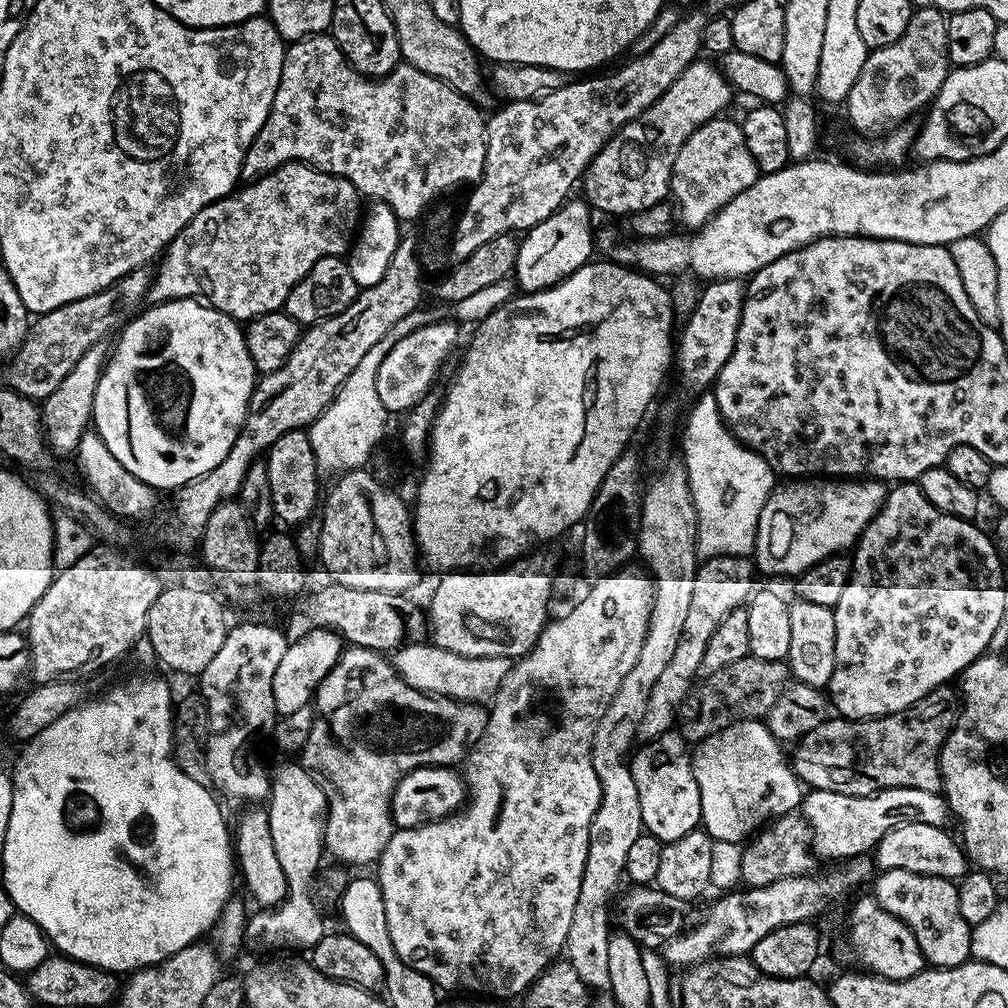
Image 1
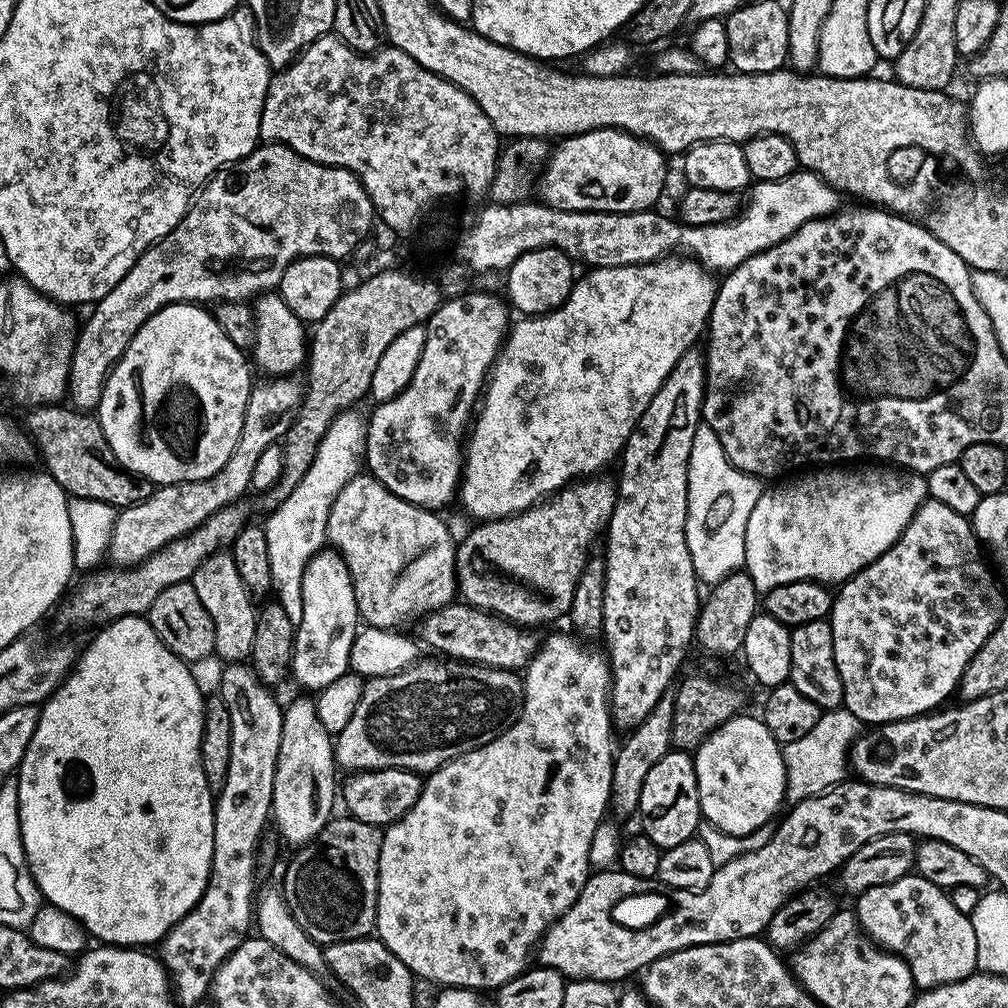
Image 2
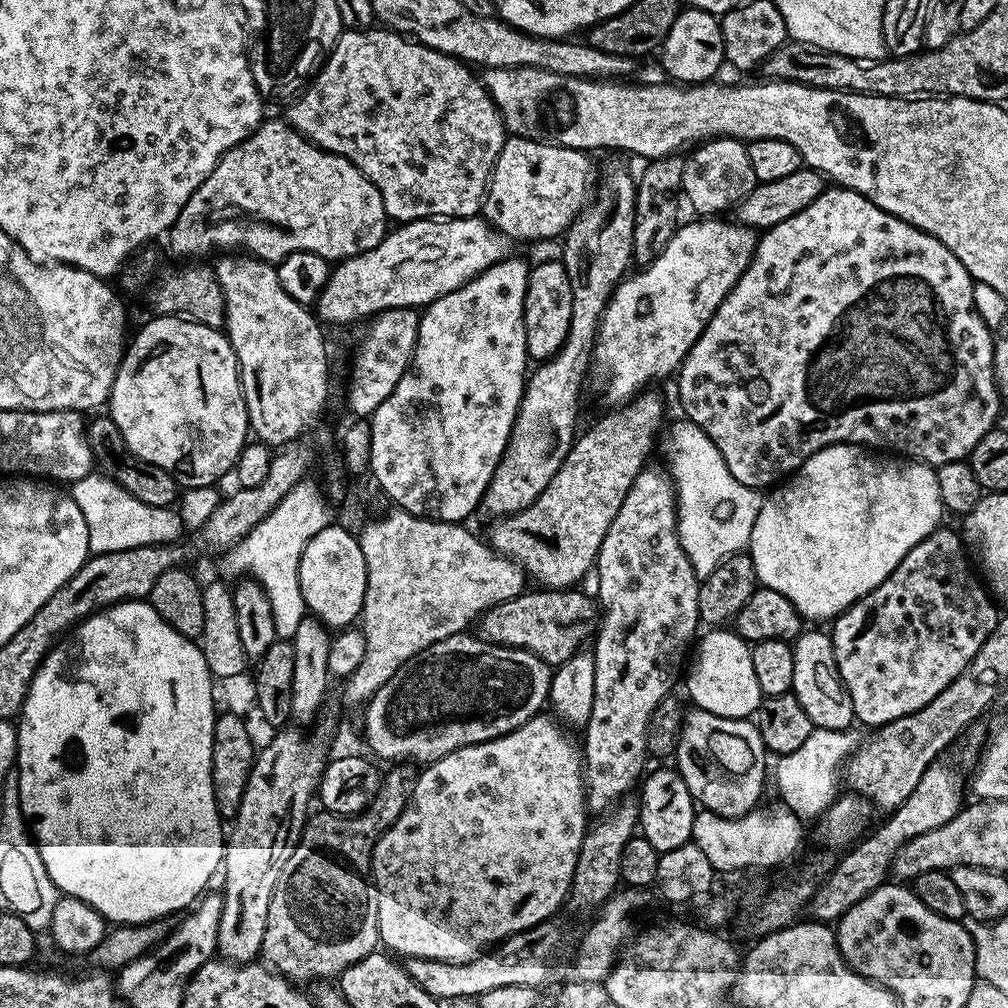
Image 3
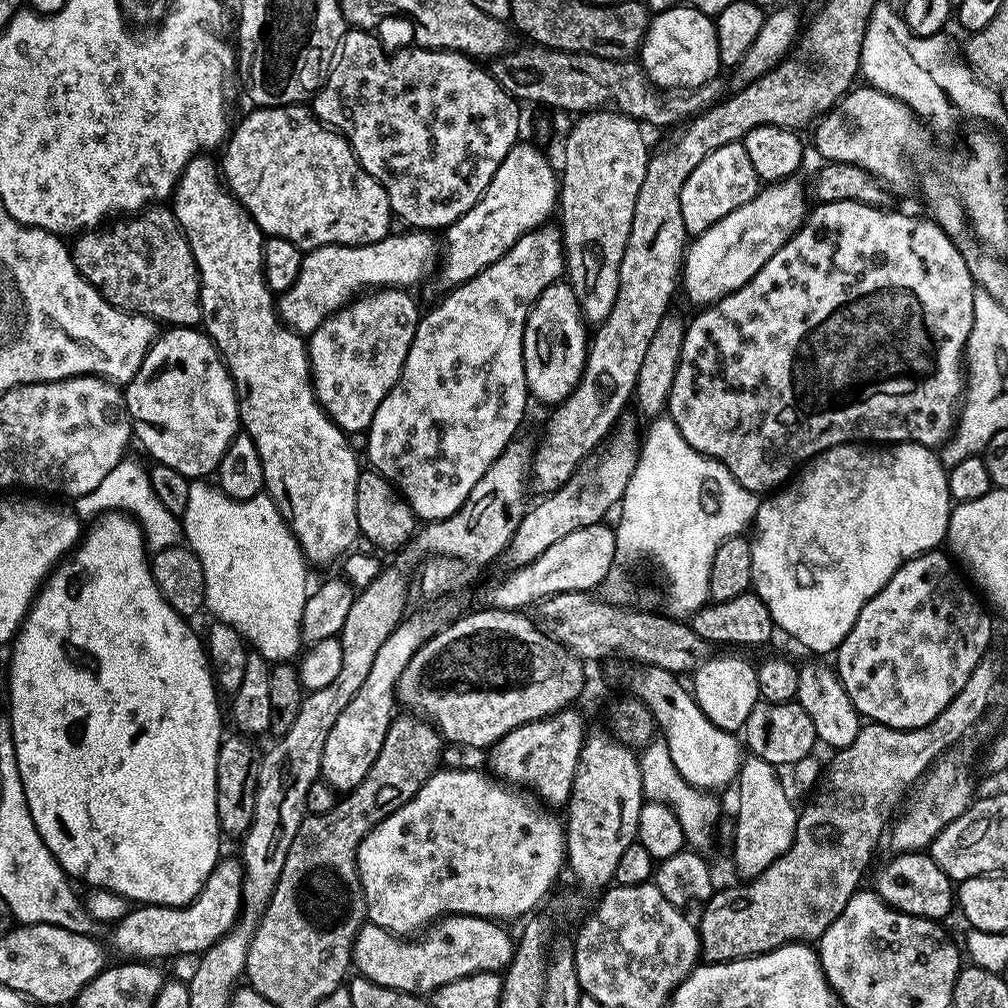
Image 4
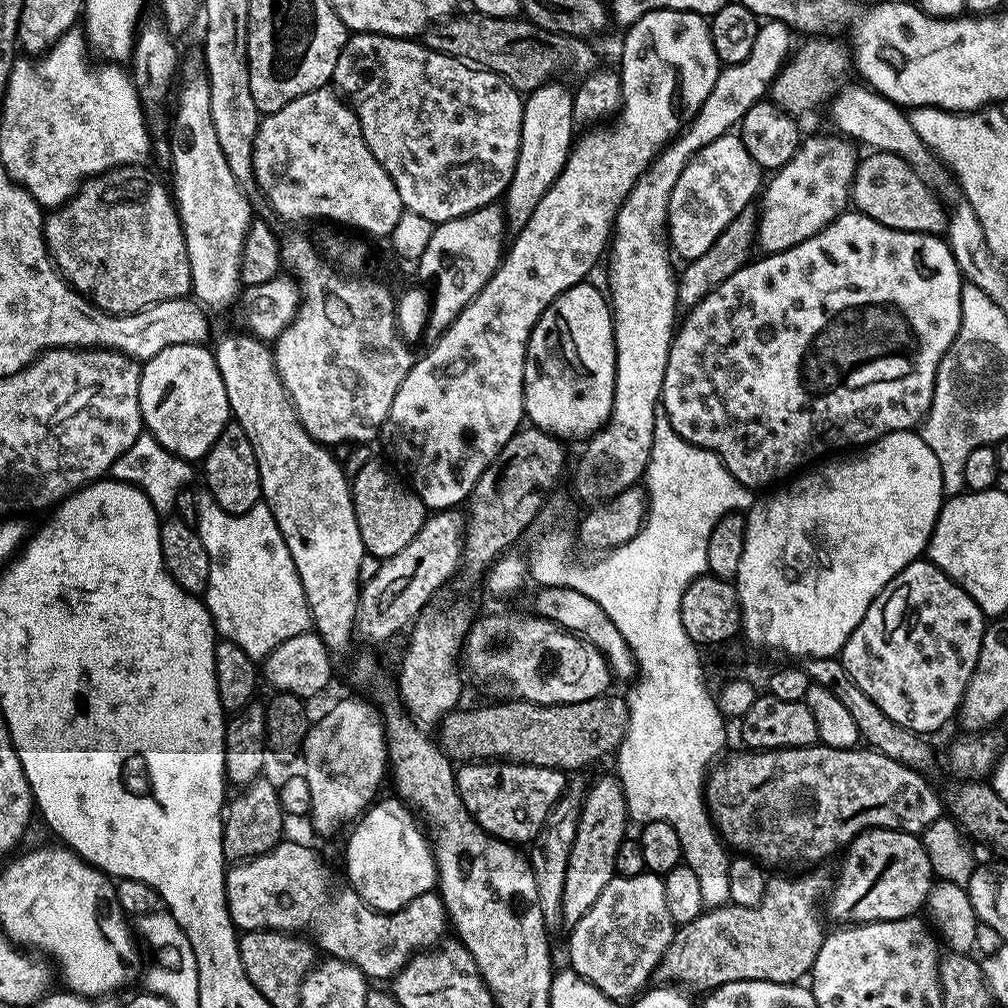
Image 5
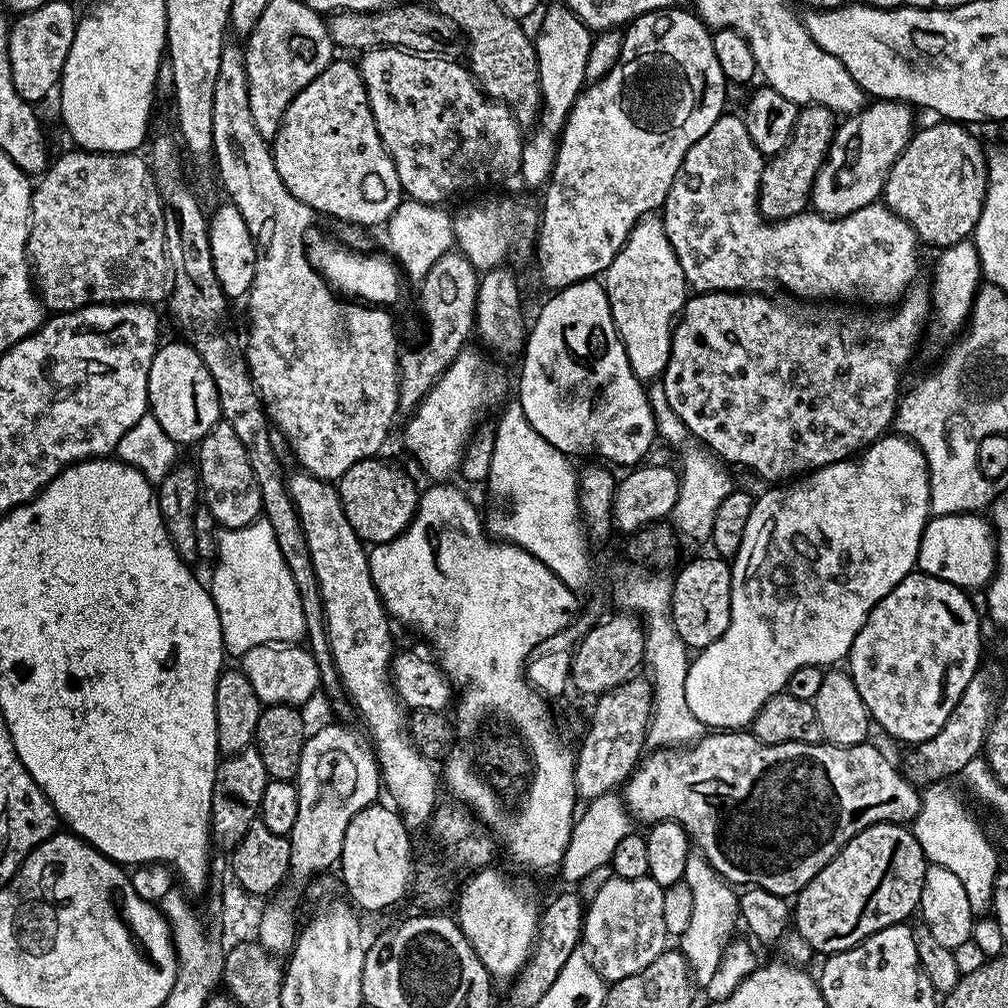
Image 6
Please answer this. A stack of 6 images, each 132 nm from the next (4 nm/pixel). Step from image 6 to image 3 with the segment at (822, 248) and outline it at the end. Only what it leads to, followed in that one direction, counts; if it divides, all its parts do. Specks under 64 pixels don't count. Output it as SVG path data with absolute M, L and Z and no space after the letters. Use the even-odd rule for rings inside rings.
M731 138L705 140L695 149L692 157L684 160L684 177L680 183L682 196L688 199L695 215L700 218L716 218L727 210L735 209L750 190L757 186L754 166L750 166L750 154L745 141Z

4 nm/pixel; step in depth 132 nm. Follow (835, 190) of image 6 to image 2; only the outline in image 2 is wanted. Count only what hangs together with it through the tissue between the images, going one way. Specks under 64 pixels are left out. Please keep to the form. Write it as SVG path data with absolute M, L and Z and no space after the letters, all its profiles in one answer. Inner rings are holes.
M669 254L658 260L651 260L648 264L631 264L630 266L618 266L617 268L592 268L584 277L577 279L572 285L570 294L566 298L566 302L562 302L562 306L555 308L553 312L549 312L542 316L524 316L520 321L513 323L508 329L508 335L504 338L504 345L500 347L500 352L496 356L496 363L493 364L491 372L488 374L488 379L484 385L482 393L482 403L478 408L478 415L475 417L474 423L471 425L470 431L466 436L466 447L464 448L464 470L462 479L458 489L459 503L464 503L464 508L473 516L473 521L483 522L486 520L497 520L498 518L506 518L513 516L516 512L525 512L528 508L533 508L535 504L539 504L541 500L551 497L552 493L560 491L567 484L573 483L581 478L591 477L599 468L604 468L612 459L615 461L617 457L624 451L624 443L630 438L630 434L634 430L634 426L642 418L642 414L646 410L646 406L650 406L650 398L654 398L654 394L658 394L658 390L662 386L662 382L666 378L666 374L670 374L670 370L674 370L674 366L678 362L678 358L682 358L682 354L686 354L688 348L693 347L697 343L696 339L705 335L708 327L708 316L712 313L714 306L714 298L716 297L716 289L718 280L715 275L704 265L691 258L685 258L680 254Z

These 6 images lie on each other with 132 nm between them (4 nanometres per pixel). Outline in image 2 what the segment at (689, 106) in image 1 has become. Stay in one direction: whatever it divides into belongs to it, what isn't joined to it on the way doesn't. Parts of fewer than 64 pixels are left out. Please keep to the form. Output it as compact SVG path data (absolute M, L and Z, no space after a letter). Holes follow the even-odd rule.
M595 128L589 132L583 132L577 136L566 136L559 141L560 144L551 149L550 155L538 177L538 196L543 203L550 208L566 210L567 212L642 212L653 207L652 204L664 192L664 179L668 176L668 164L665 153L661 152L654 144L647 140L641 140L638 136L632 136L629 132L622 131L621 128Z

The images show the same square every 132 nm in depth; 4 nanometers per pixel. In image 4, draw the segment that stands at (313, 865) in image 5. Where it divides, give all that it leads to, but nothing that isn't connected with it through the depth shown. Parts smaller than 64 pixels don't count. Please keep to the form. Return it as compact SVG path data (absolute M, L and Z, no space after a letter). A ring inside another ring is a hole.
M239 859L217 860L214 870L206 878L202 890L189 904L171 908L168 904L146 904L133 907L121 920L117 920L112 932L112 944L121 952L121 957L131 958L136 962L161 962L167 956L192 956L203 954L214 942L218 942L240 919L240 910L244 898L244 870ZM457 914L442 916L423 934L409 938L365 922L352 947L352 963L359 975L378 986L399 992L431 994L450 982L458 982L458 978L479 972L503 973L512 961L514 951L513 933L511 936L504 928L507 927L503 923L486 916Z

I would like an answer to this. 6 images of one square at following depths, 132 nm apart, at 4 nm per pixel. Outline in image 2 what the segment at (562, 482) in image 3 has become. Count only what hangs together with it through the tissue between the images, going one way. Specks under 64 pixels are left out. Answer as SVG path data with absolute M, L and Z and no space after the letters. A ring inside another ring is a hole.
M581 478L558 492L552 493L533 508L513 516L477 523L456 546L456 582L458 592L467 603L482 611L500 616L519 626L548 624L559 616L567 617L571 610L575 587L586 566L596 535L603 533L616 505L616 484L600 478Z

